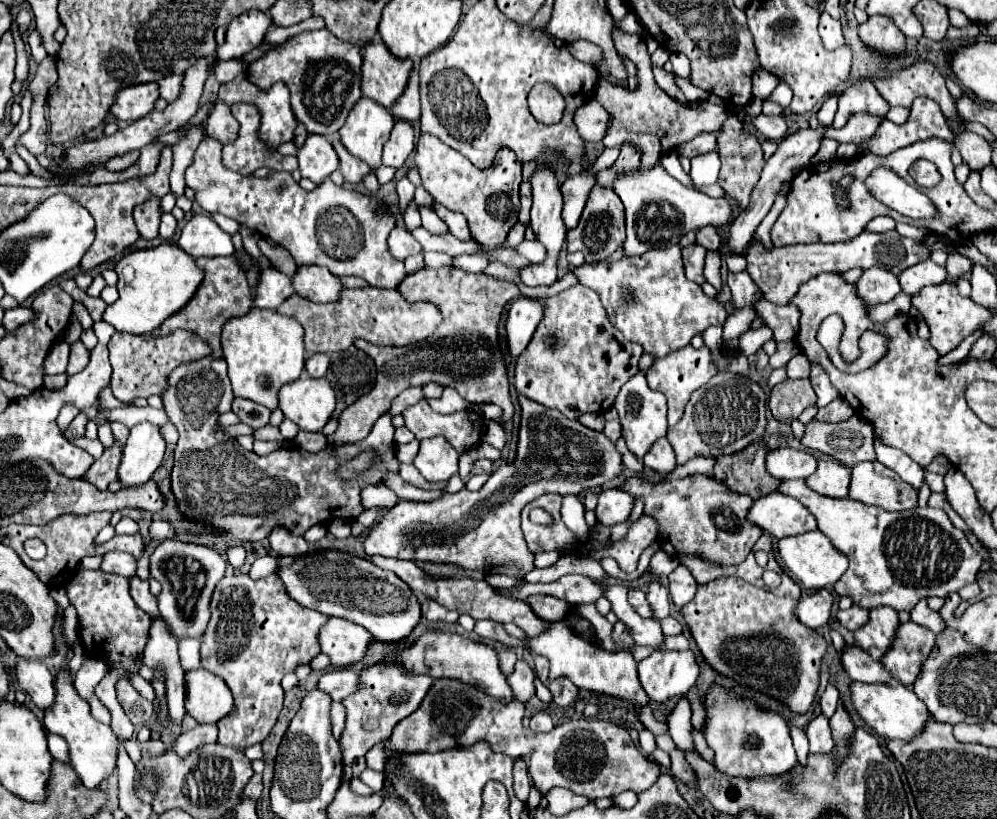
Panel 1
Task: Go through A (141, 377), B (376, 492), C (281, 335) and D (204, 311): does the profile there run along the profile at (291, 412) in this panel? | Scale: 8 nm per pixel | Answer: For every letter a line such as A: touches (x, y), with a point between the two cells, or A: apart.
A: apart
B: apart
C: touches (286, 384)
D: apart

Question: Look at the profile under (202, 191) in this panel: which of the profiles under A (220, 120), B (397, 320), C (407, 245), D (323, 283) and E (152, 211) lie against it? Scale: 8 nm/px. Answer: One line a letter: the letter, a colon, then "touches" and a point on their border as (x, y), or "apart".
A: touches (215, 138)
B: touches (382, 287)
C: touches (388, 246)
D: touches (322, 266)
E: apart

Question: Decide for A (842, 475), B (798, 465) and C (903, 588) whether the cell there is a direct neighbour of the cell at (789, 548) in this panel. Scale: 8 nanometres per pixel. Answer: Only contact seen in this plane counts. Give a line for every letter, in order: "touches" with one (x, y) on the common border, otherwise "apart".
A: apart
B: apart
C: touches (839, 550)

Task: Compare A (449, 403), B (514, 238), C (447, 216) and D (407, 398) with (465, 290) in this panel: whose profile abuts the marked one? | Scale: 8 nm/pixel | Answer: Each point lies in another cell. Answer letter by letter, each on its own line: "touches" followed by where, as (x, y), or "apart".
A: touches (459, 394)
B: apart
C: apart
D: touches (402, 392)

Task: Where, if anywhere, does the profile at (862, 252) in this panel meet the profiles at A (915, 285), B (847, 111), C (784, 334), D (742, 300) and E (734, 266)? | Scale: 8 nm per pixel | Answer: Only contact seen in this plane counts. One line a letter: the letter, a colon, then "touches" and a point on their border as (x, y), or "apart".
A: touches (911, 265)
B: apart
C: touches (773, 302)
D: touches (755, 283)
E: touches (747, 263)

